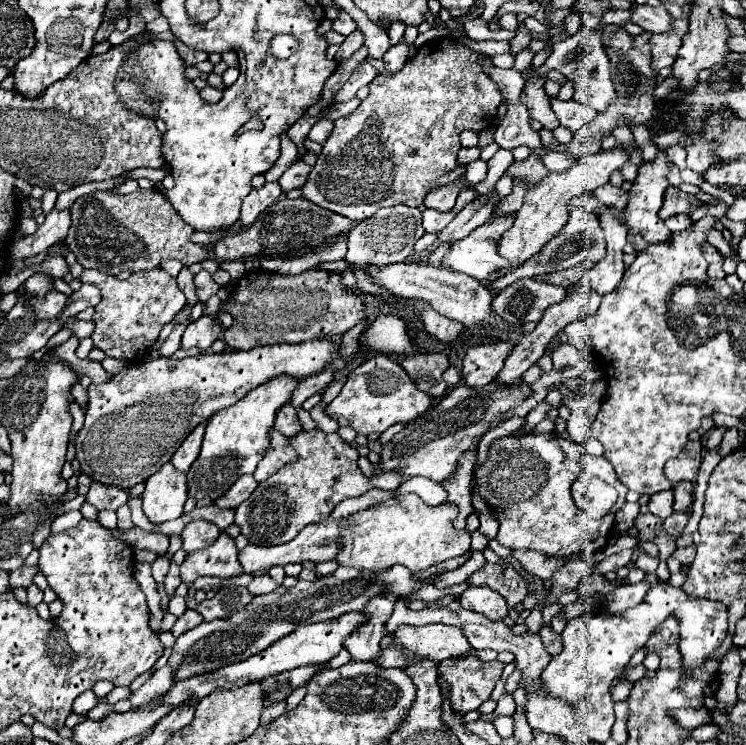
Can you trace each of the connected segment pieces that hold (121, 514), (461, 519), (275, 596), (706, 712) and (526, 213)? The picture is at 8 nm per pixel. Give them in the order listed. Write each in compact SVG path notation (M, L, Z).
M122 505L116 513L118 513L118 529L120 529L120 531L130 531L130 529L134 529L134 523L132 523L132 519L130 519L130 507L128 507L128 505Z
M470 451L466 453L460 463L458 463L458 471L452 475L450 481L444 483L444 489L448 491L448 499L450 503L456 503L460 513L454 521L454 527L462 529L466 525L466 517L474 511L472 509L472 503L470 503L470 497L472 497L472 469L474 469L474 463L476 463L476 451Z
M394 565L394 569L386 569L386 573L362 573L362 569L338 567L332 575L318 577L312 583L298 581L298 585L292 589L280 587L278 591L258 595L228 619L210 623L204 621L198 627L182 633L182 637L178 637L174 643L168 665L174 669L174 681L196 677L198 673L210 673L210 669L220 669L222 665L232 665L264 651L274 641L292 633L300 625L312 625L316 621L334 619L350 611L362 611L370 599L384 591L394 591L398 597L406 597L426 585L434 585L436 577L444 573L446 571L436 573L426 581L418 581L414 573L410 573L410 569L404 565Z
M702 707L702 709L676 709L672 711L672 717L684 727L684 729L696 729L698 725L704 725L704 723L712 723L712 717L710 717L710 709Z
M616 145L616 149L612 149L612 151L600 151L596 155L586 155L582 159L578 159L570 171L550 173L546 181L540 181L538 185L530 187L526 191L526 199L524 199L522 209L516 213L514 225L504 233L504 237L500 241L500 247L498 247L500 255L506 257L508 261L512 261L514 267L518 263L524 263L532 255L536 255L566 225L568 213L570 213L568 201L586 193L586 191L594 191L596 187L604 185L608 181L610 173L618 171L626 161L628 161L626 151L620 145Z

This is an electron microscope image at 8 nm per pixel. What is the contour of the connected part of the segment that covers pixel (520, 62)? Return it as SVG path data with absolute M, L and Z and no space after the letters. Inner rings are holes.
M524 49L524 51L520 51L520 53L515 56L514 69L518 71L524 71L524 69L528 69L528 67L530 67L530 61L532 61L532 57L534 57L534 53L532 53L530 49Z

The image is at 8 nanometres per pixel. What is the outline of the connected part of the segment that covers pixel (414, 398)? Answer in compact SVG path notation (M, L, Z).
M374 355L356 369L348 373L348 379L338 393L338 397L326 407L326 415L336 419L338 425L350 425L358 435L382 433L394 423L410 423L426 409L430 409L434 399L428 393L422 393L414 381L406 375L406 371L398 365L396 359L386 355Z

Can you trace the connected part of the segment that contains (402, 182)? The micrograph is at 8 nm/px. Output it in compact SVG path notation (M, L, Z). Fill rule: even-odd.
M452 37L424 43L398 75L378 75L368 89L368 97L354 113L334 121L334 129L322 143L322 153L312 167L306 185L300 189L304 199L352 221L362 221L372 217L378 209L398 203L420 207L424 197L432 191L432 181L438 181L458 167L456 153L460 133L464 129L482 131L490 127L502 101L498 85L484 75L476 61L476 53Z

